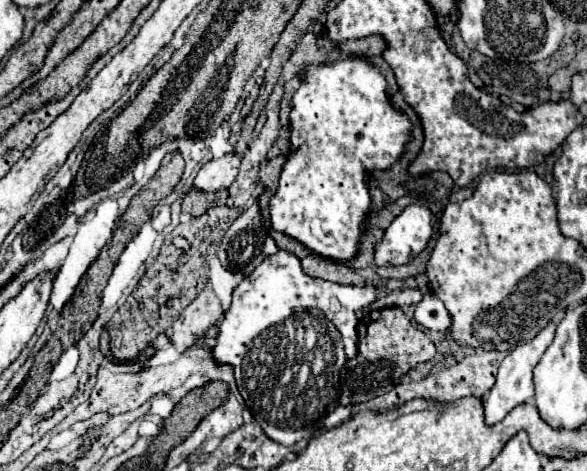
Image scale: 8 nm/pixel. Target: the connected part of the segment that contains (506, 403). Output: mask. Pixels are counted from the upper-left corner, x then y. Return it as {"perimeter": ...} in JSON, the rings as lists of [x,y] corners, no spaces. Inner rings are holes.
{"perimeter":[[[548,323],[530,343],[516,347],[516,349],[510,351],[510,353],[506,355],[506,359],[500,363],[496,383],[494,383],[494,387],[490,389],[490,395],[488,395],[486,407],[484,407],[484,415],[486,415],[486,423],[488,423],[488,425],[494,425],[494,423],[502,421],[514,407],[518,407],[518,405],[522,405],[522,403],[526,403],[528,399],[534,397],[532,369],[538,365],[538,361],[542,359],[544,351],[546,351],[548,345],[552,343],[554,331],[556,331],[556,325],[554,325],[554,323]]]}

